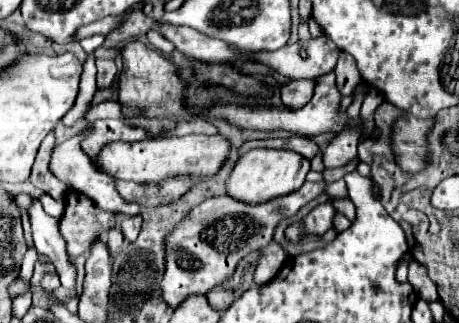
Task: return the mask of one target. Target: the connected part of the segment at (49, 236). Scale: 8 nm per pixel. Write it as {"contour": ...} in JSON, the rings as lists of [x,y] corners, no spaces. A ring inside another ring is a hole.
{"contour":[[[34,200],[30,208],[30,224],[32,224],[32,236],[34,236],[34,246],[40,254],[46,254],[52,264],[56,266],[60,274],[60,283],[64,288],[74,288],[74,276],[76,270],[72,262],[66,256],[66,246],[64,240],[58,232],[58,220],[48,216],[40,202]]]}

